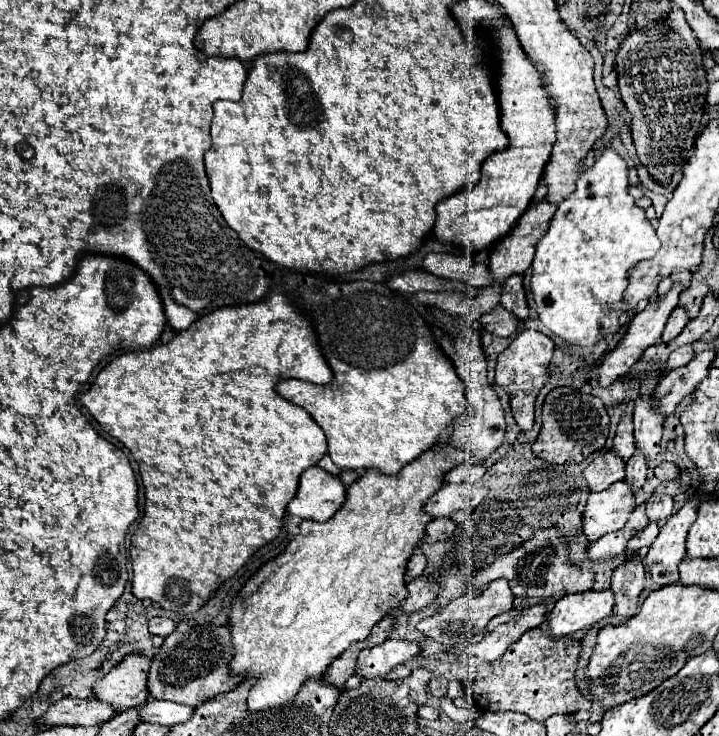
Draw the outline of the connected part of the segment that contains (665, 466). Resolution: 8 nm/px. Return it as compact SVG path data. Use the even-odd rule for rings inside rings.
M662 462L660 466L654 468L654 474L660 478L660 480L676 480L680 478L680 470L676 464L672 462Z

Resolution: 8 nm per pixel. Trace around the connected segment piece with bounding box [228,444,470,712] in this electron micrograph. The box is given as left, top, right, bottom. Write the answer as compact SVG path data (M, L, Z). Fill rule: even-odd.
M436 444L394 476L384 476L374 468L366 470L350 486L342 508L330 520L302 520L300 534L286 546L286 550L248 578L232 600L228 630L234 648L230 674L240 676L242 680L252 680L252 690L248 694L250 712L292 702L308 678L324 676L334 658L338 658L350 644L368 638L370 628L406 598L406 562L416 544L424 538L424 528L430 522L430 516L422 506L442 488L442 478L450 466L468 458L468 452L446 452Z

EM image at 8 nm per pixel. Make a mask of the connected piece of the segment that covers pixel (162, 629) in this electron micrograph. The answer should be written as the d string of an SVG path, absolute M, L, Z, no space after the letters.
M158 616L150 620L150 634L158 634L158 636L168 636L176 630L176 624L170 618Z

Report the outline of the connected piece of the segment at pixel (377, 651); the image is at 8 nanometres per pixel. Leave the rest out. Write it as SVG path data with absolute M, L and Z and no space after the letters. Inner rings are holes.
M386 640L374 648L360 652L356 660L356 676L360 678L386 678L392 668L414 658L420 648L406 640Z

